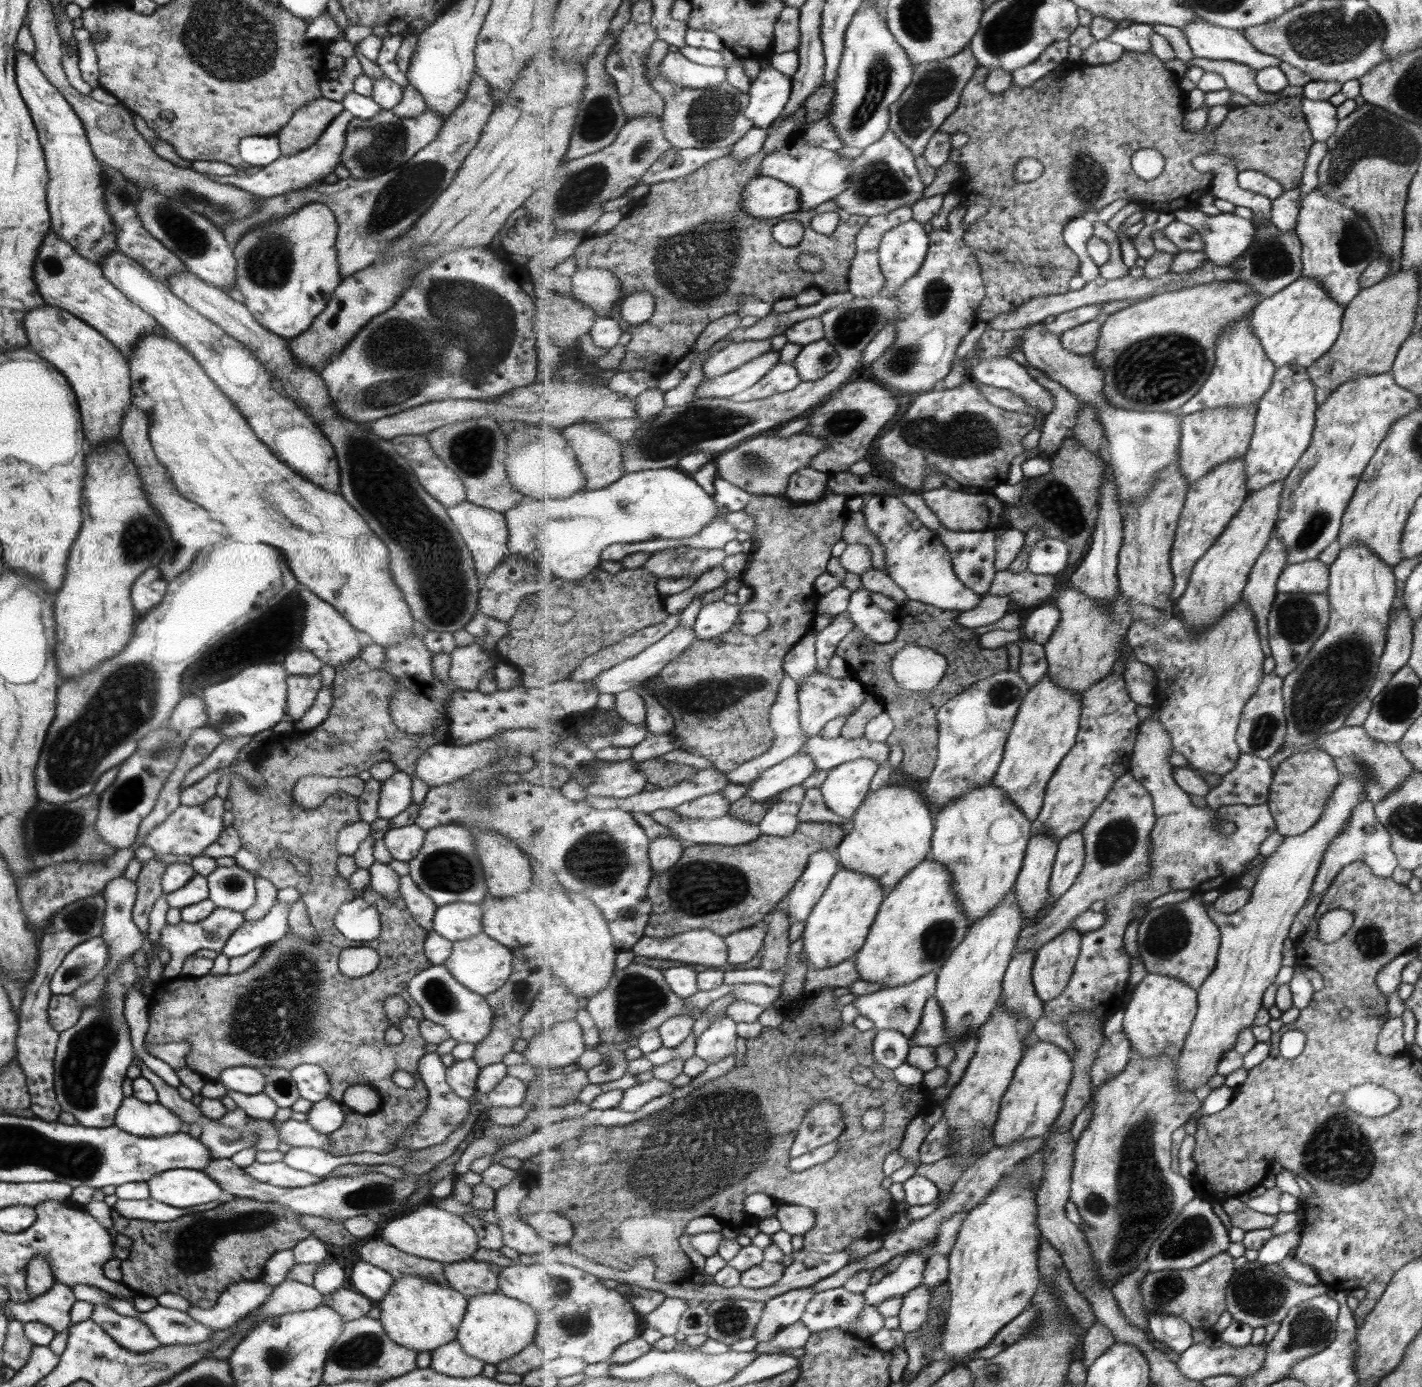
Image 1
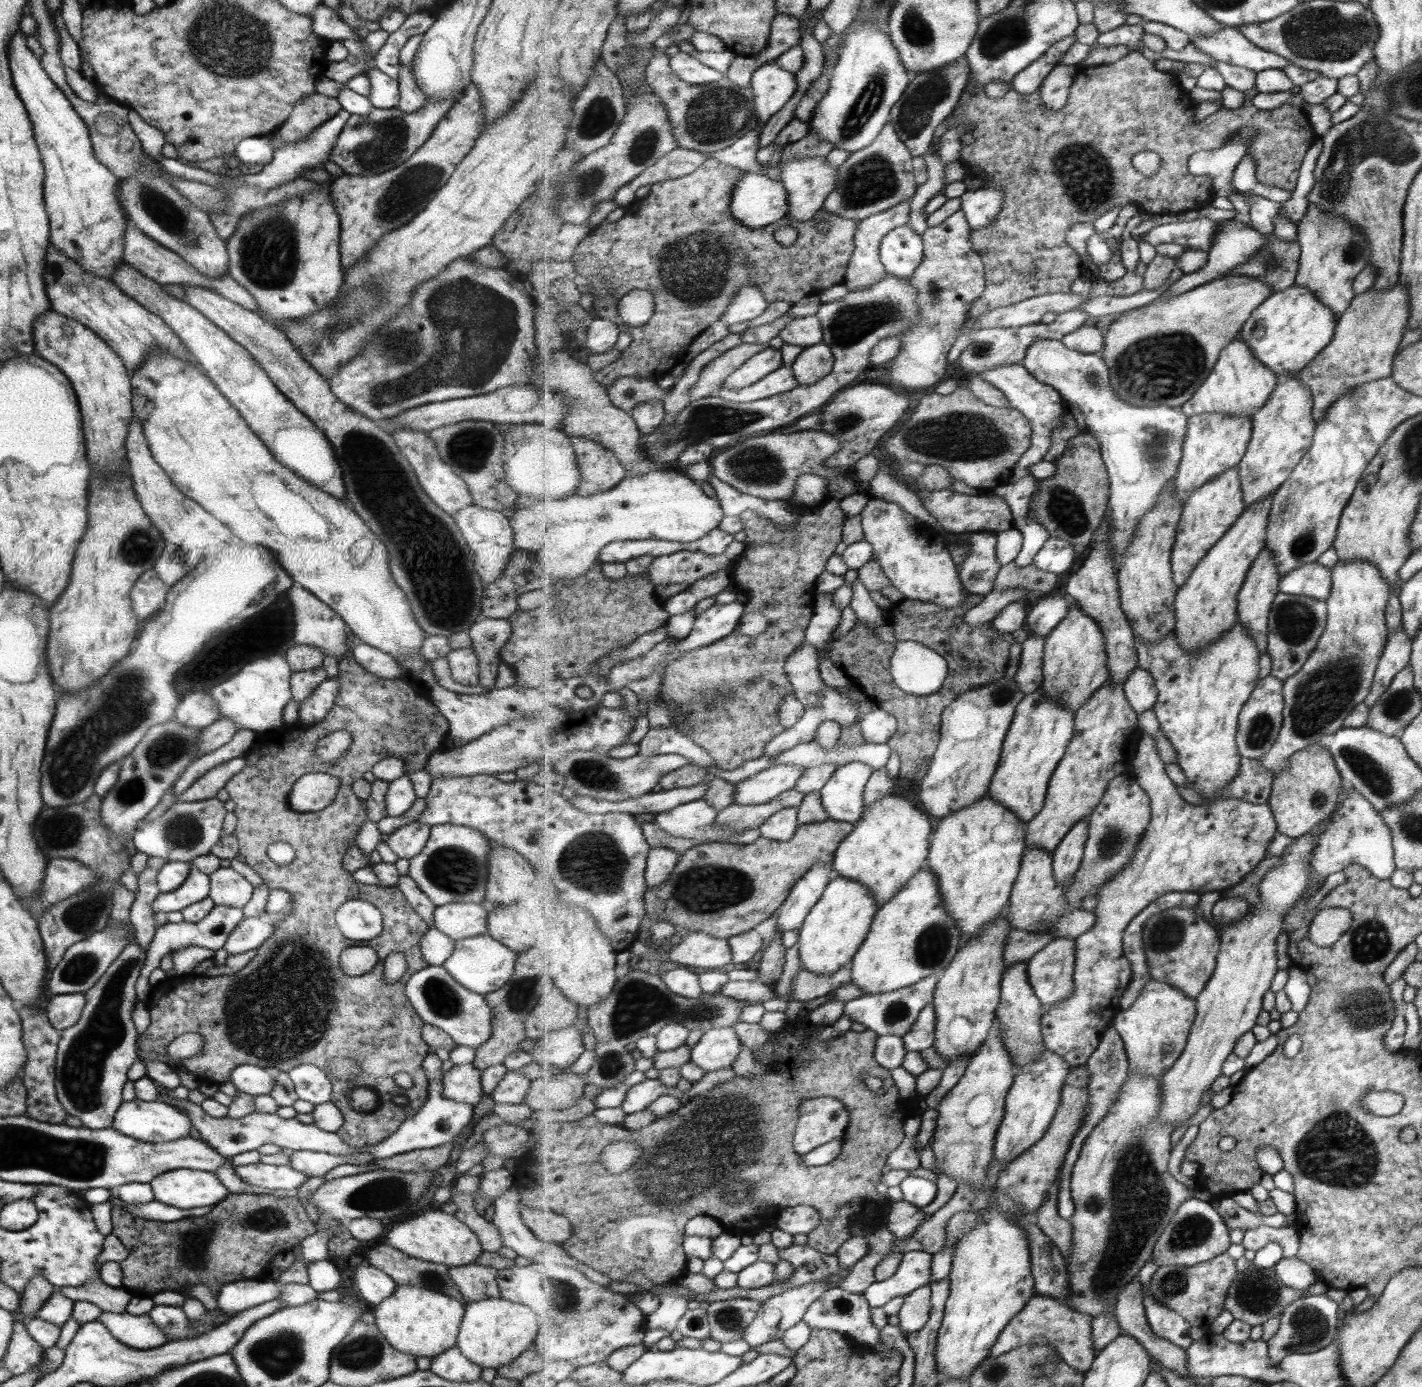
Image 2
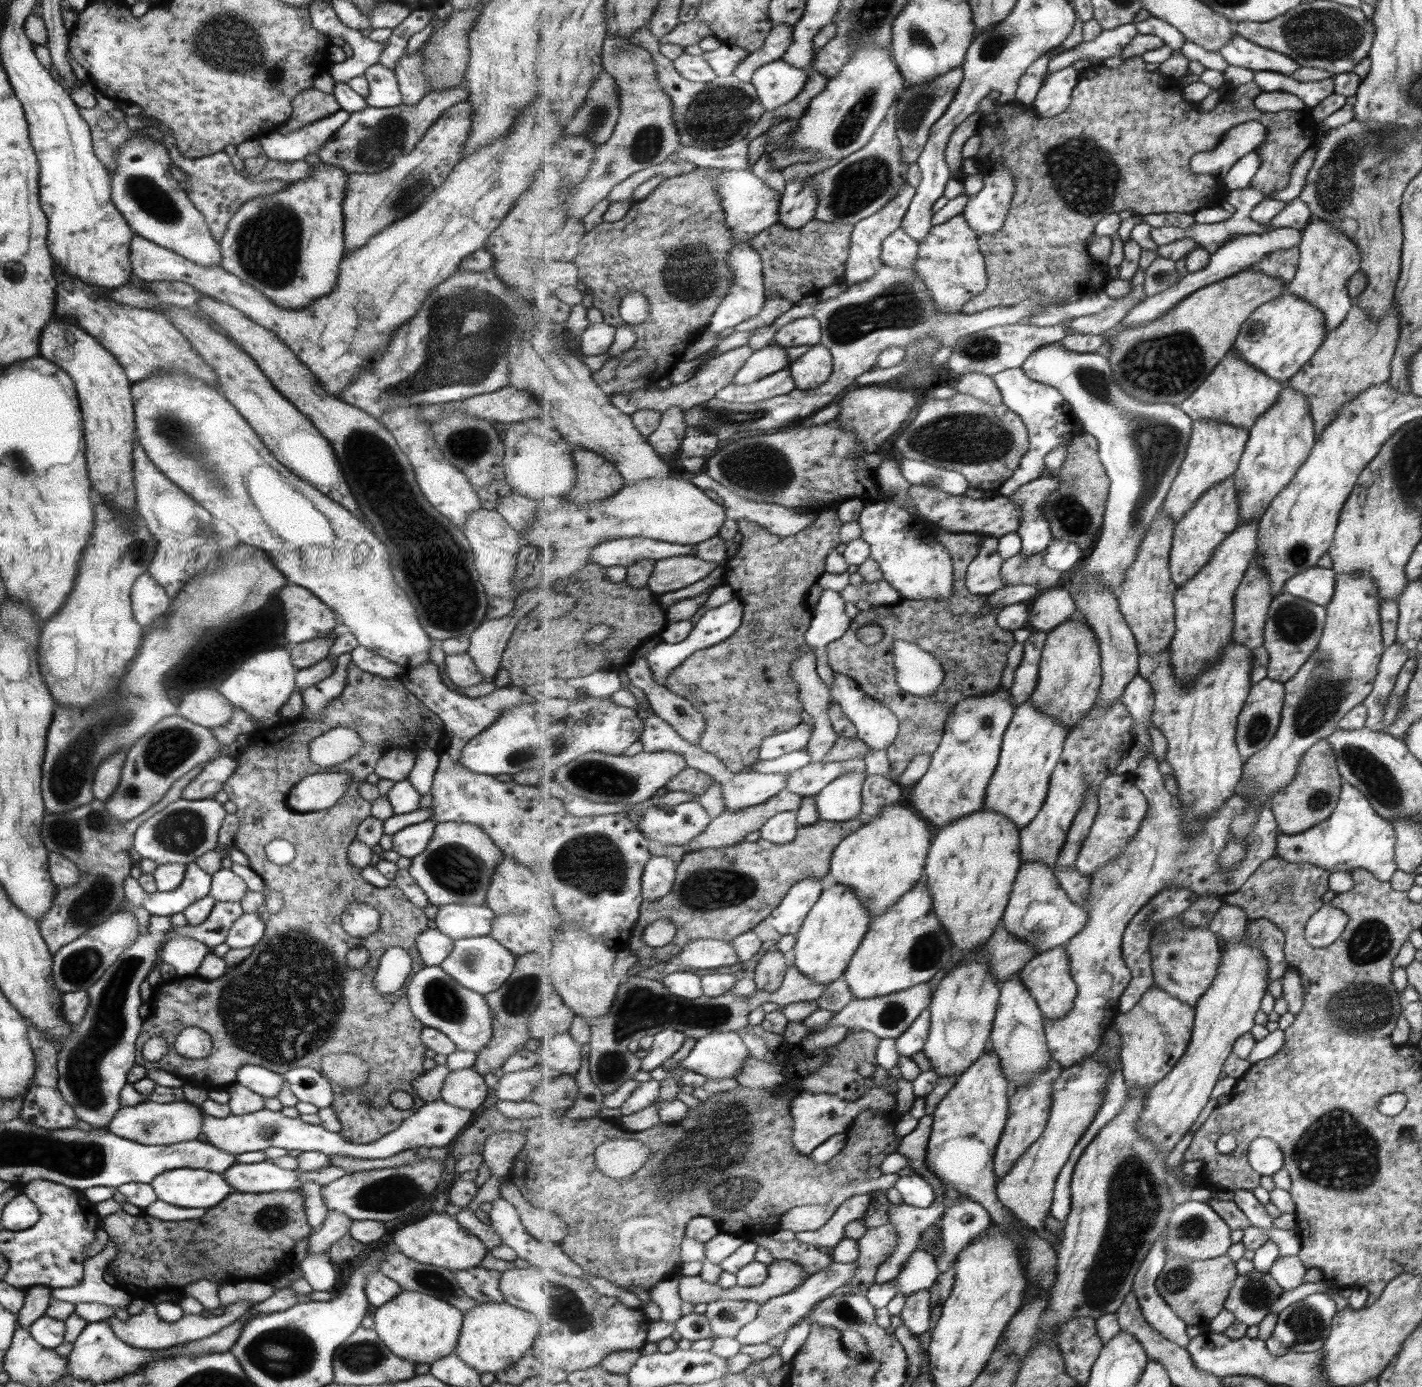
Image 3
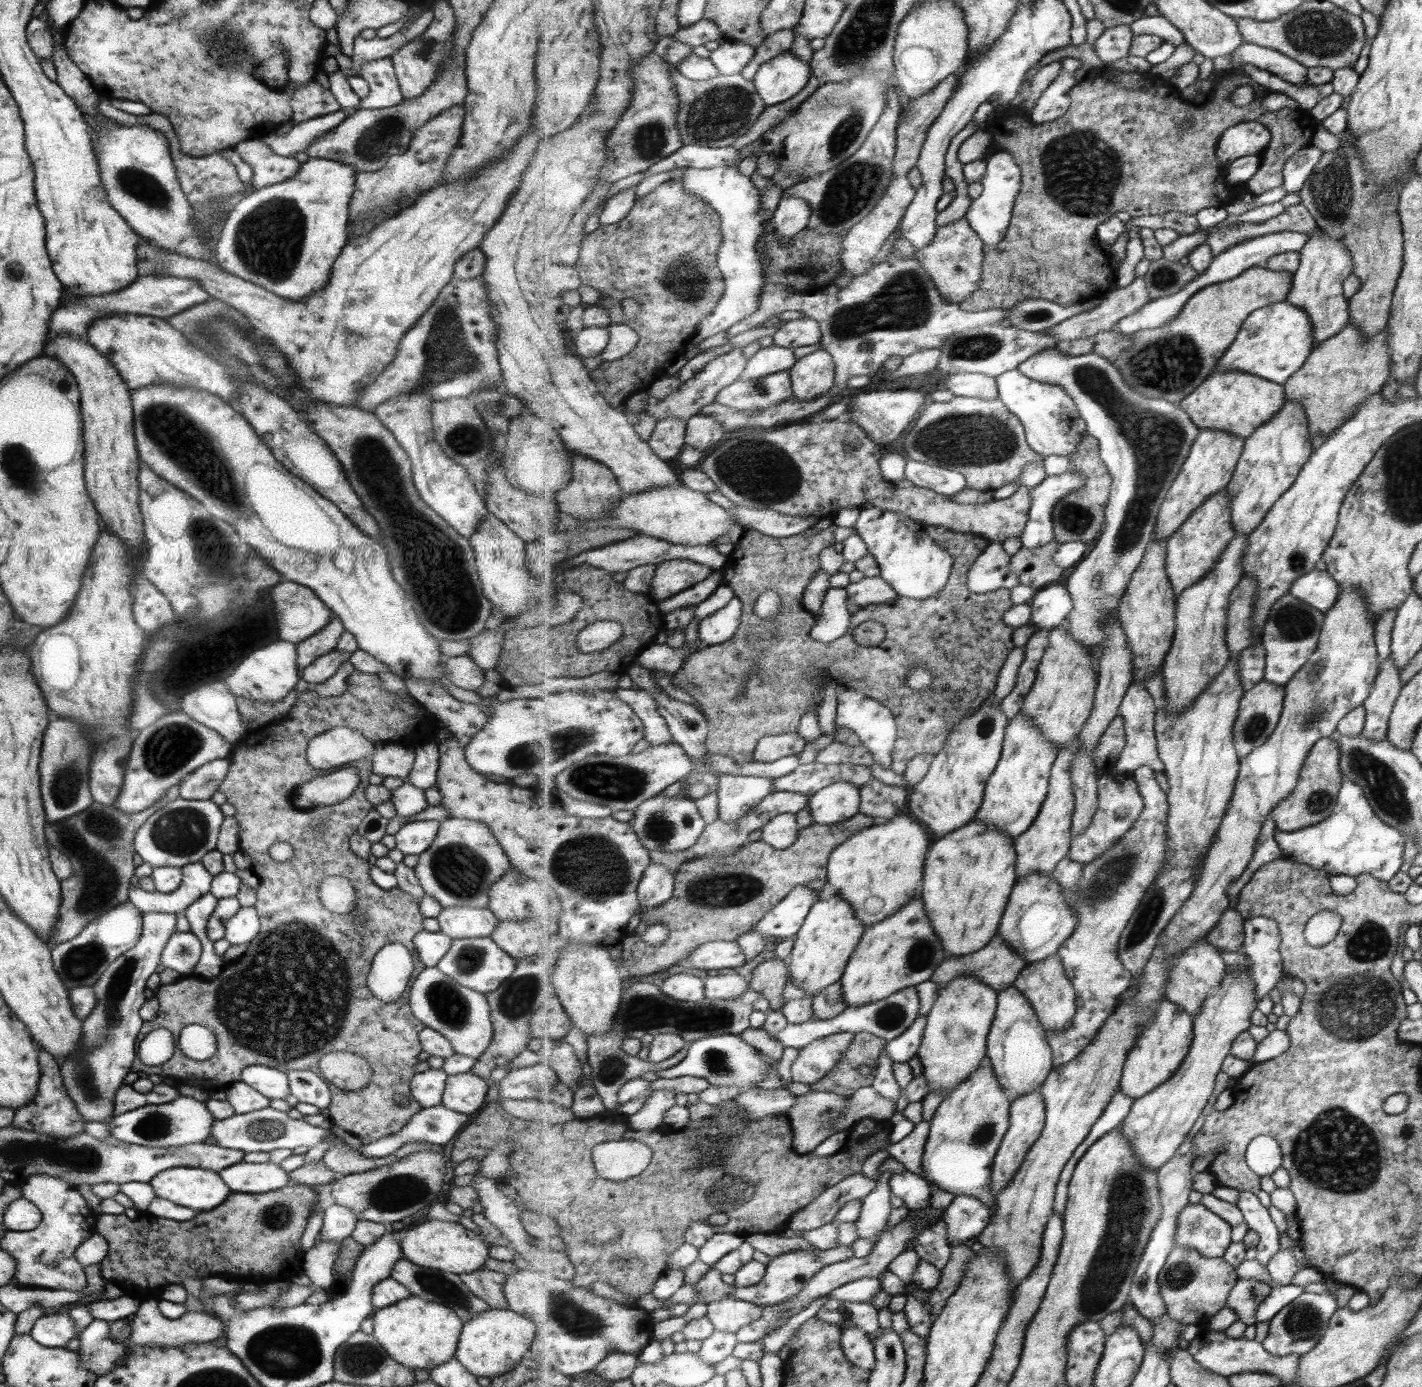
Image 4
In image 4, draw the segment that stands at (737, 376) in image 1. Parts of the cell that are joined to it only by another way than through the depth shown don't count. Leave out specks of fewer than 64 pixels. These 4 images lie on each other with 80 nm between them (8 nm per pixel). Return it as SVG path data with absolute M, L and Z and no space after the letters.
M773 344L758 350L757 354L748 359L748 365L743 371L741 379L762 379L779 371L788 371L795 366L797 361L794 349Z

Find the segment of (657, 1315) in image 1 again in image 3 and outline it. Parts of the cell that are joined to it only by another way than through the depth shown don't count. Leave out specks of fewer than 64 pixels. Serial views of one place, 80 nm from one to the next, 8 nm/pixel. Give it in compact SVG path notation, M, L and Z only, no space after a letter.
M677 1270L677 1274L672 1277L665 1278L659 1281L650 1293L652 1294L652 1300L654 1300L662 1310L661 1320L668 1323L676 1323L681 1316L681 1306L683 1306L683 1299L677 1296L680 1291L680 1278L682 1272Z

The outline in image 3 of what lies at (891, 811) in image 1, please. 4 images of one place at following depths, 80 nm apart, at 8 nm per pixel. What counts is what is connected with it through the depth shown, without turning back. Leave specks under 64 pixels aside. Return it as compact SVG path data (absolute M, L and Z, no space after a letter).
M888 804L877 820L864 823L839 843L830 874L836 883L854 888L859 900L871 910L871 917L879 917L925 879L931 845L931 832L923 816L905 806Z

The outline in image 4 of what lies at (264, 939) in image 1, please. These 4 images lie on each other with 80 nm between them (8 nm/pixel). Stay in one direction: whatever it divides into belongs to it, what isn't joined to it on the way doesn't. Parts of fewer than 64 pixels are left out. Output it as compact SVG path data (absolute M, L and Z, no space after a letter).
M254 905L239 907L225 922L224 939L233 947L244 947L259 930L259 918Z

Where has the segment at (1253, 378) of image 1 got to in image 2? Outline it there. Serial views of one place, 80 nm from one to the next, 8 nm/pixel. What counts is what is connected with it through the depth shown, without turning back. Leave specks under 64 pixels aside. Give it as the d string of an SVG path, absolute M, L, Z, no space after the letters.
M1239 336L1223 349L1213 372L1199 387L1198 392L1179 408L1188 417L1213 412L1254 416L1272 397L1278 385L1278 377L1275 371L1258 359L1258 355L1254 354L1254 350L1248 345L1248 342Z

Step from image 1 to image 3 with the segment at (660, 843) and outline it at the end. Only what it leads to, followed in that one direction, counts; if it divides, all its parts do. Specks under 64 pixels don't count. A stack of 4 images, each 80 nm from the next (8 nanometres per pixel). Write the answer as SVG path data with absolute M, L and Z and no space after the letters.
M653 854L642 876L644 900L658 900L667 896L674 889L677 869L672 858Z

